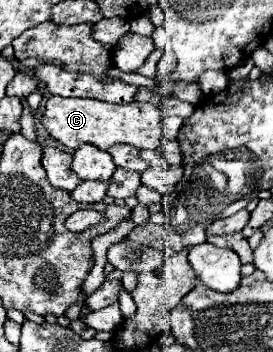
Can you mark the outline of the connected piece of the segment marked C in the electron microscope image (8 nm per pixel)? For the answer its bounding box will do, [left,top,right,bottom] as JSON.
[42,96,164,150]

